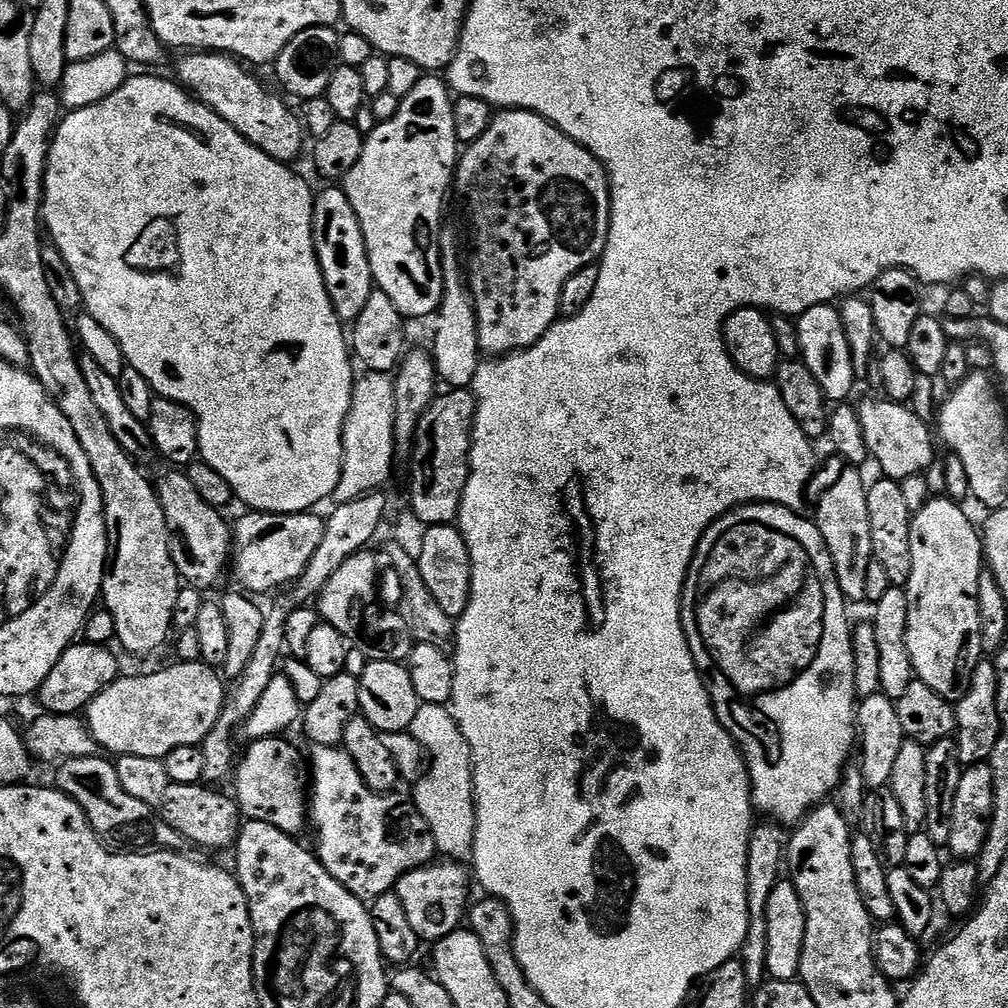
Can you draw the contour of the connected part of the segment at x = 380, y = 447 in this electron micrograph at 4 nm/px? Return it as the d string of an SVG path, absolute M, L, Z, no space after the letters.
M365 371L363 375L355 381L352 405L344 423L344 461L334 493L337 505L375 493L388 476L396 449L393 377L386 372Z

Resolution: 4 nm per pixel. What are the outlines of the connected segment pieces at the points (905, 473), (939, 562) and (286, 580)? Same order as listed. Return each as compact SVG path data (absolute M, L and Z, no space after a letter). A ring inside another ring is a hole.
M886 398L866 400L857 407L869 455L887 479L897 482L925 473L935 463L934 446L927 426L907 405Z
M932 498L920 508L915 509L910 526L910 574L906 591L908 609L906 610L906 646L915 679L921 680L939 696L951 697L951 692L965 679L970 668L968 659L980 635L979 588L982 577L984 549L982 536L968 521L961 505L951 498Z
M248 510L243 514L245 516L234 524L234 568L236 564L239 587L257 594L291 585L306 570L310 558L314 557L322 541L325 521L312 516L316 514L311 511L278 514Z

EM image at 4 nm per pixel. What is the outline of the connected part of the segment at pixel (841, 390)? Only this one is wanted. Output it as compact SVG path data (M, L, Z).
M831 303L815 304L795 317L794 323L798 346L800 347L799 359L804 361L804 365L810 370L810 374L814 374L825 401L847 401L848 395L852 392L852 387L858 383L858 377L854 370L850 346L846 342L844 327L840 321L839 307L833 306Z

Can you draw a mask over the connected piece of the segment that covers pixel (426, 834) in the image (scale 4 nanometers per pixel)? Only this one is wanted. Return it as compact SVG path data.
M313 747L312 780L310 776L310 828L316 831L314 851L322 866L350 894L365 902L377 900L382 894L393 891L396 883L408 872L433 863L437 855L436 840L428 823L420 816L411 799L403 800L397 794L375 792L364 784L354 762L343 747Z

